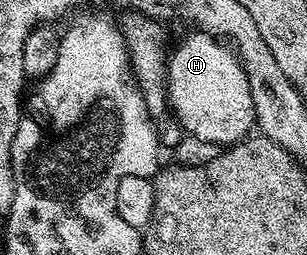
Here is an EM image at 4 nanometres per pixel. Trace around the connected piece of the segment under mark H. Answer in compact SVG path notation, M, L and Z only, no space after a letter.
M197 30L189 34L167 59L169 107L187 135L219 146L238 143L256 124L243 66L237 53L221 39Z

